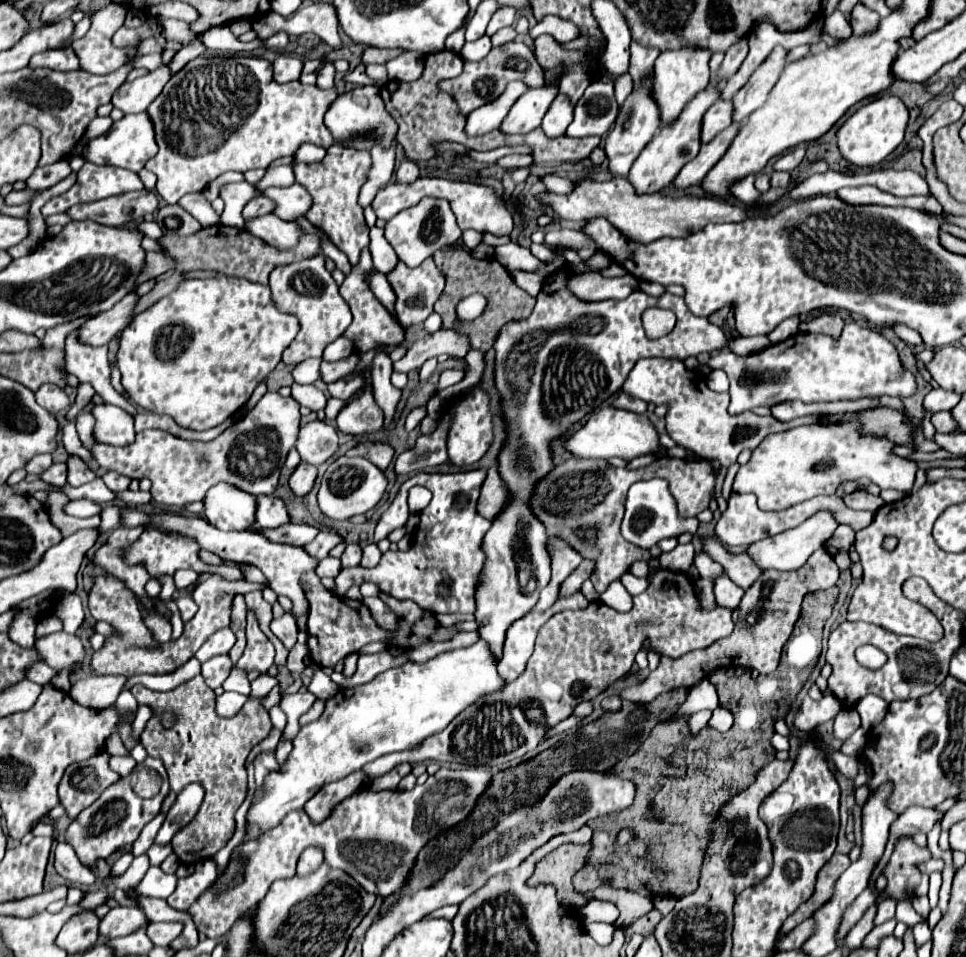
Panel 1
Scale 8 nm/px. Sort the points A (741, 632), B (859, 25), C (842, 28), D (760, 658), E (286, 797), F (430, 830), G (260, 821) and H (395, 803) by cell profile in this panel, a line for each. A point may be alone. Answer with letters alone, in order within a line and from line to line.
A D
B
C
E G
F H

